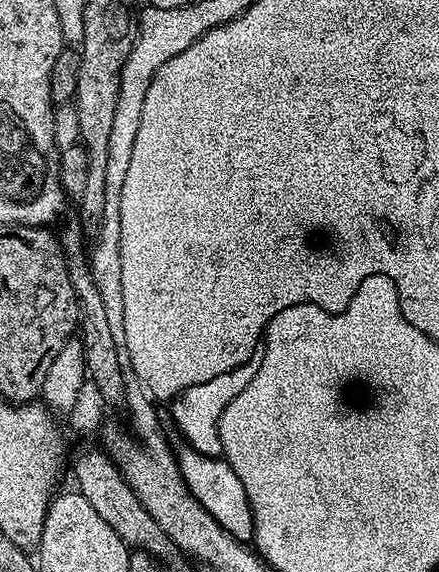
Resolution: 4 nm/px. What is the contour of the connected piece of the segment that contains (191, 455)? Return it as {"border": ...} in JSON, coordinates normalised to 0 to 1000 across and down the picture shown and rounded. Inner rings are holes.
{"border":[[[417,781],[403,787],[405,822],[419,837],[419,844],[451,879],[528,935],[528,942],[554,949],[576,948],[579,909],[574,907],[574,886],[565,879],[565,865],[556,862],[556,844],[538,832],[538,823],[503,797],[469,799],[456,788]]]}

